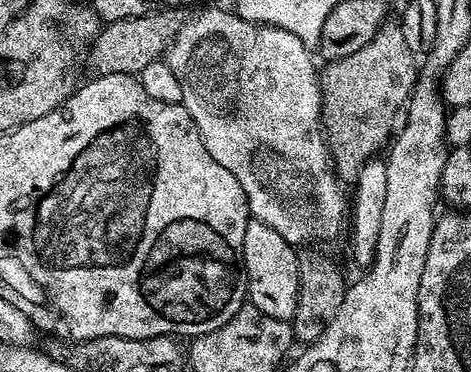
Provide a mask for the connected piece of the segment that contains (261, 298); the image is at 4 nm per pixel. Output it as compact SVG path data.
M251 219L244 230L244 258L242 267L246 269L246 287L249 303L256 310L264 310L268 318L293 321L298 301L298 265L295 245L289 244L272 226Z

